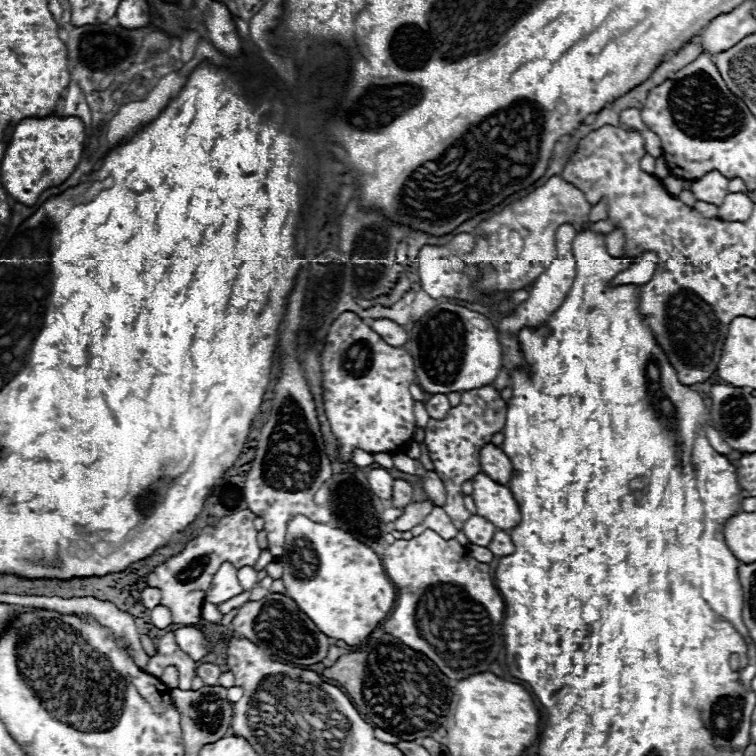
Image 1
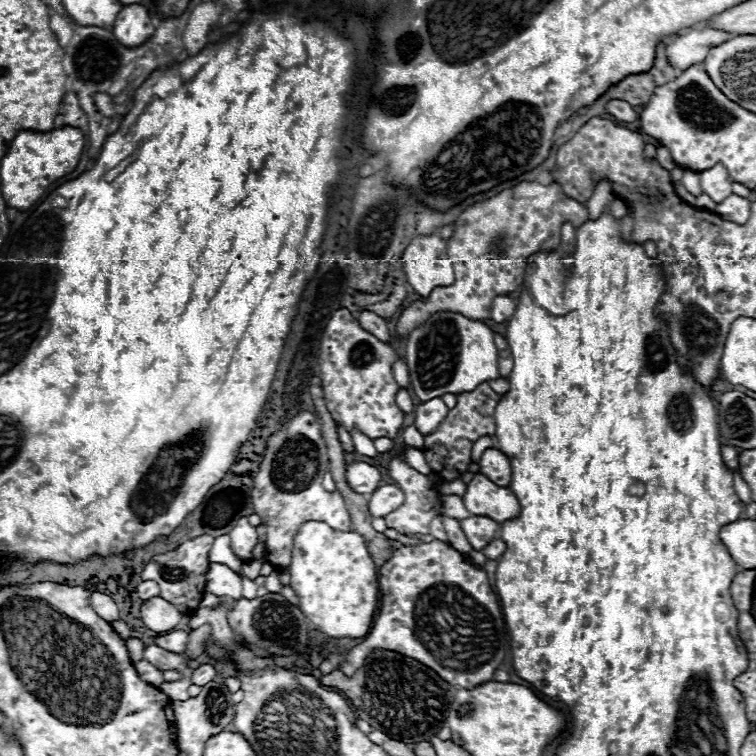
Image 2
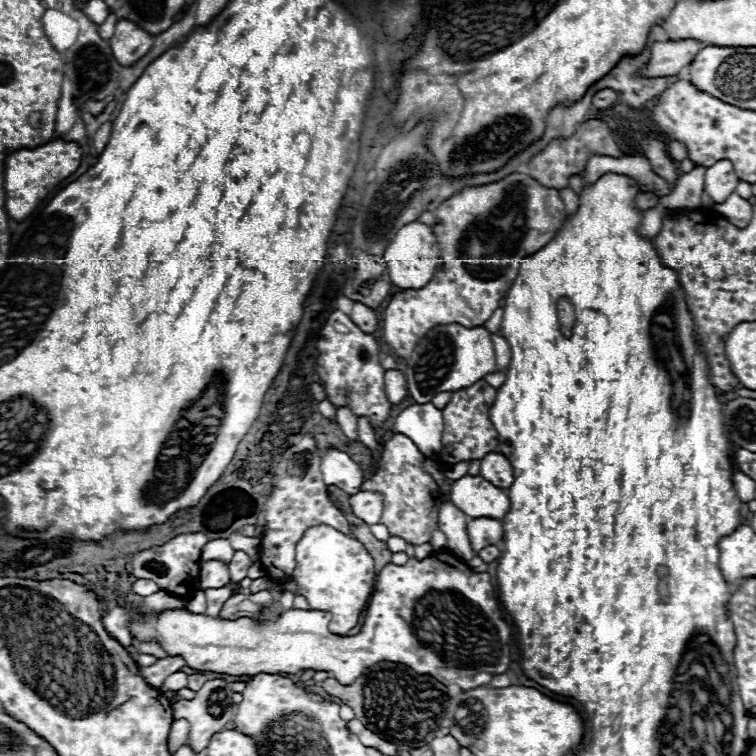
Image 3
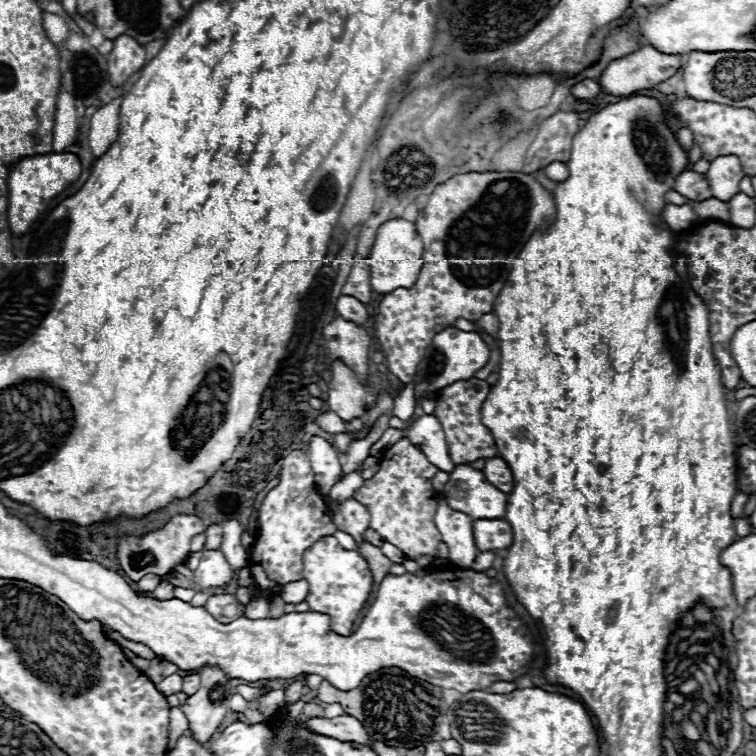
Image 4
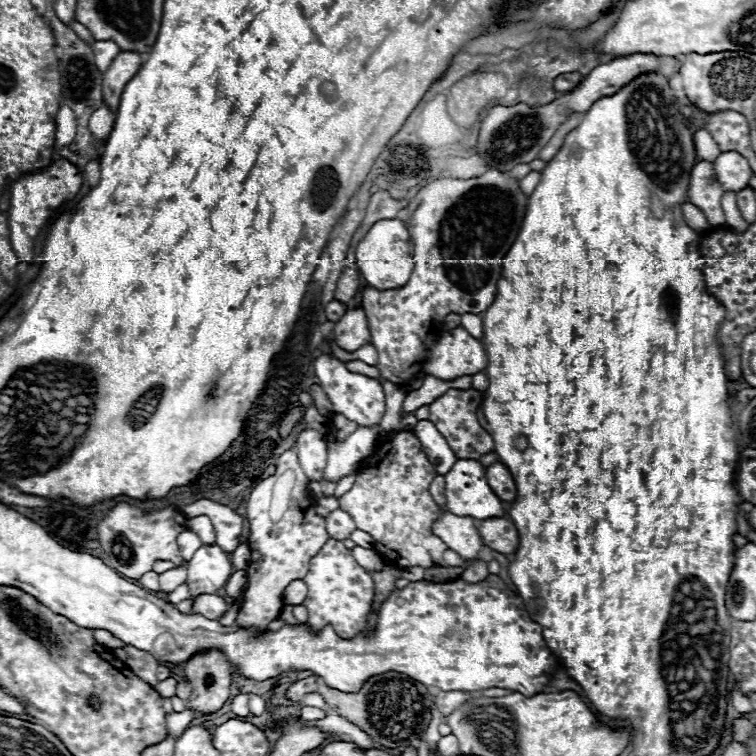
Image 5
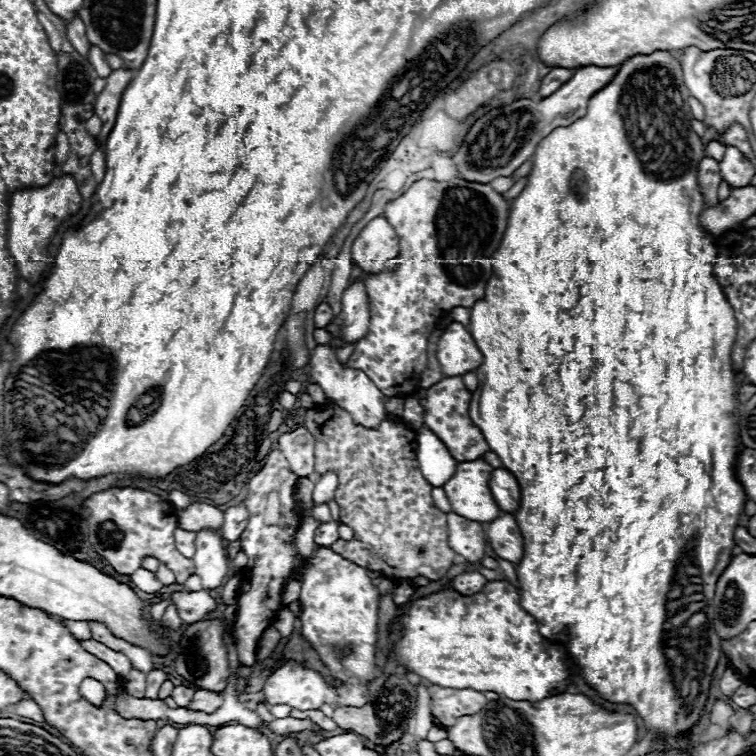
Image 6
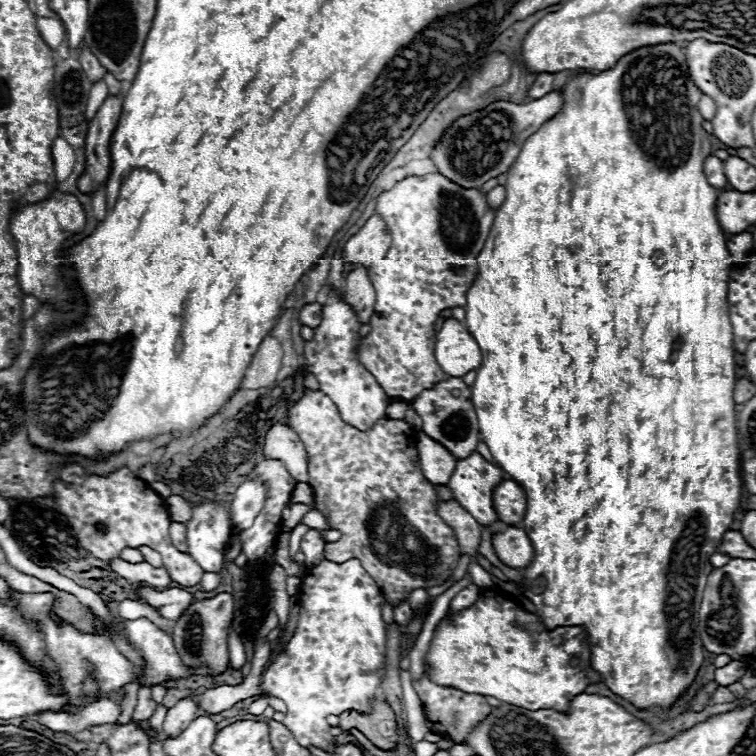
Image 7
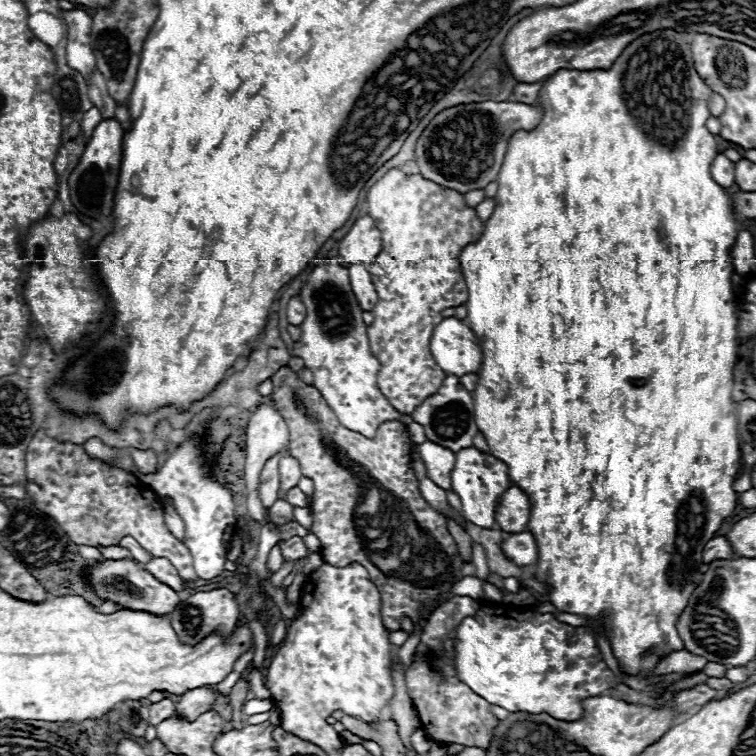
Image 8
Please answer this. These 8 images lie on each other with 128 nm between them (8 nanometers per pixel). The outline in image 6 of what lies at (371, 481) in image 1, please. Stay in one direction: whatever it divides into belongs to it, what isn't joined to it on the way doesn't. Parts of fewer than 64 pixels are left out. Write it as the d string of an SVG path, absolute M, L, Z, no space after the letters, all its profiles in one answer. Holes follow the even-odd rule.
M306 428L280 434L276 444L284 458L288 458L288 464L298 478L306 478L314 472L314 438Z

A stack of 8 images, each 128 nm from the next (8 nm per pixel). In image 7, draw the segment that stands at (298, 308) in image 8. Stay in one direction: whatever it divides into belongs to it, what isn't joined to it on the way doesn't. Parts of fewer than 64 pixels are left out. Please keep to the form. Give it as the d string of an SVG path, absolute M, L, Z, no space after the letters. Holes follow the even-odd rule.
M314 302L314 304L306 304L306 306L302 306L300 310L298 310L298 320L300 320L300 324L304 324L304 326L310 326L310 328L316 328L318 324L320 324L320 304L318 302Z

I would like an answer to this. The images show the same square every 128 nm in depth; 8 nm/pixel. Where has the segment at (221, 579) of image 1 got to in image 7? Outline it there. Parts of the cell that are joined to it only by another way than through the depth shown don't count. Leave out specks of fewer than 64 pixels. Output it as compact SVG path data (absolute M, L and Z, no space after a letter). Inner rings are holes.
M190 502L192 518L186 522L188 554L204 572L218 572L224 566L224 552L232 536L228 512L218 502Z

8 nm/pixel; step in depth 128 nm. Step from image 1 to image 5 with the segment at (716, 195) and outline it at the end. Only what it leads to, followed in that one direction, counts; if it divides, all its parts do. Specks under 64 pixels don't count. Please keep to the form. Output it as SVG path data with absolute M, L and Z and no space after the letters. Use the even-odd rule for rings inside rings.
M722 152L714 160L714 170L722 190L732 190L732 192L746 188L748 180L754 176L748 160L736 152Z

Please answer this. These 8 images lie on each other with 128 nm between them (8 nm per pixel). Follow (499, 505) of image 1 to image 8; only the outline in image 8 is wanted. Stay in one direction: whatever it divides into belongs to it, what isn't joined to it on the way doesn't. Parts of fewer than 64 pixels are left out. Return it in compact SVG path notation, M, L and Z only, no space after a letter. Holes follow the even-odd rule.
M470 446L468 450L460 450L456 454L456 464L452 470L452 490L460 496L462 508L466 518L482 528L492 528L496 524L496 506L500 496L512 486L508 478L508 466L500 462L498 458L492 458L492 454L480 452L476 446Z

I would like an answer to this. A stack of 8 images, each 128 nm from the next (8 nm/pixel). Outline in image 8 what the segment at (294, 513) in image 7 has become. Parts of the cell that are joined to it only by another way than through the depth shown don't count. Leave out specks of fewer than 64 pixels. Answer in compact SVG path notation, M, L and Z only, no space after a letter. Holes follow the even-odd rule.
M276 500L274 506L268 510L270 522L274 522L276 526L282 526L282 524L292 522L292 510L294 510L294 508L292 508L286 500Z

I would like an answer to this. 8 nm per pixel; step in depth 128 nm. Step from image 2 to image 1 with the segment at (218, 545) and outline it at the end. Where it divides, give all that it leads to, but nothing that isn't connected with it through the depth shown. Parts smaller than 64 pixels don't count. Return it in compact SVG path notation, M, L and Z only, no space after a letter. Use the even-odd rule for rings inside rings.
M244 566L238 570L238 578L240 578L240 586L242 590L252 590L256 586L256 570L252 566Z

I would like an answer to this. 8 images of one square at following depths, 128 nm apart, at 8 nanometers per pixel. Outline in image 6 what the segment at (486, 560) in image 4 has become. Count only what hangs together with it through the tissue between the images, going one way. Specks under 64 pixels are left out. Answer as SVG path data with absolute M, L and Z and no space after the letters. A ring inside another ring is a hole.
M466 572L452 580L452 588L460 594L476 594L486 586L486 578L480 572Z

